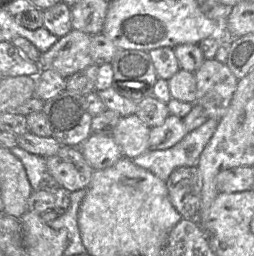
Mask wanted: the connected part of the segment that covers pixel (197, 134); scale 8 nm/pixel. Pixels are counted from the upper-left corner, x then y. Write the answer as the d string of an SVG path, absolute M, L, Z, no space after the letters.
M209 118L171 148L148 150L132 160L135 165L152 172L166 182L172 172L180 167L197 168L200 155L215 132L218 122Z

